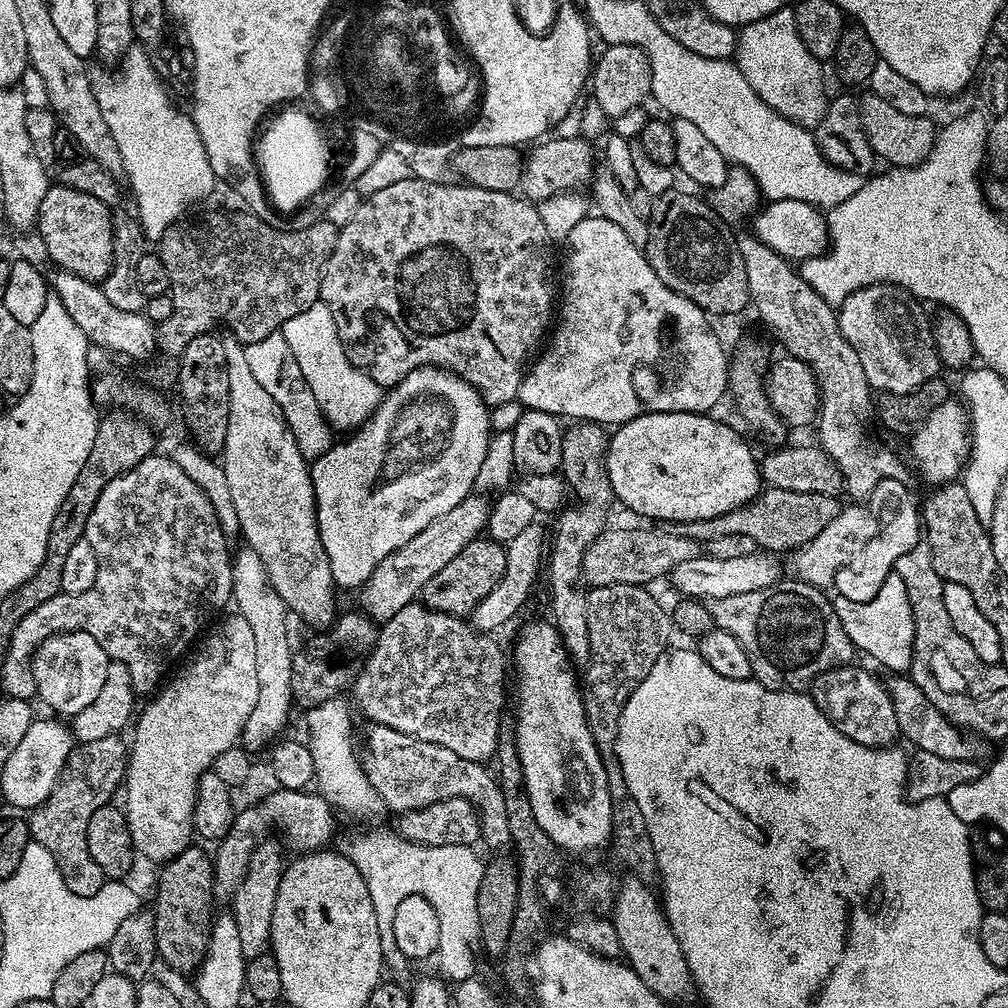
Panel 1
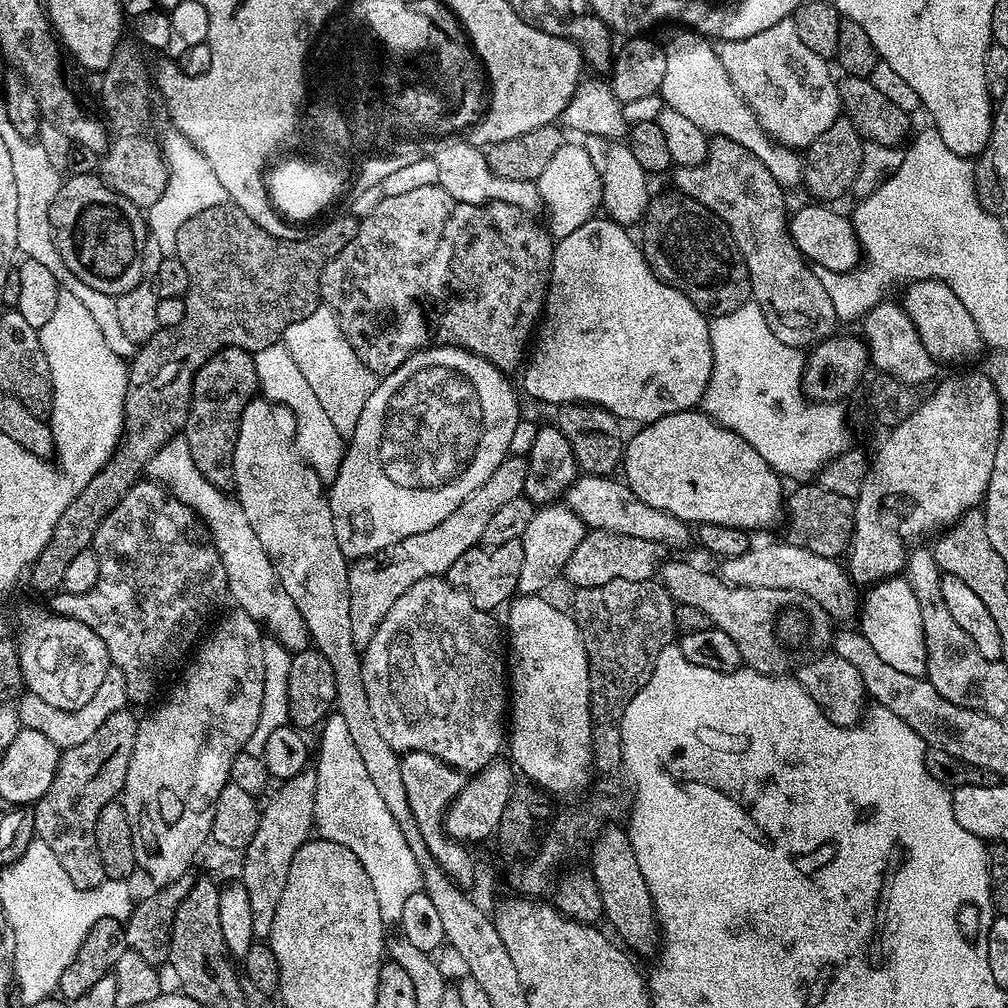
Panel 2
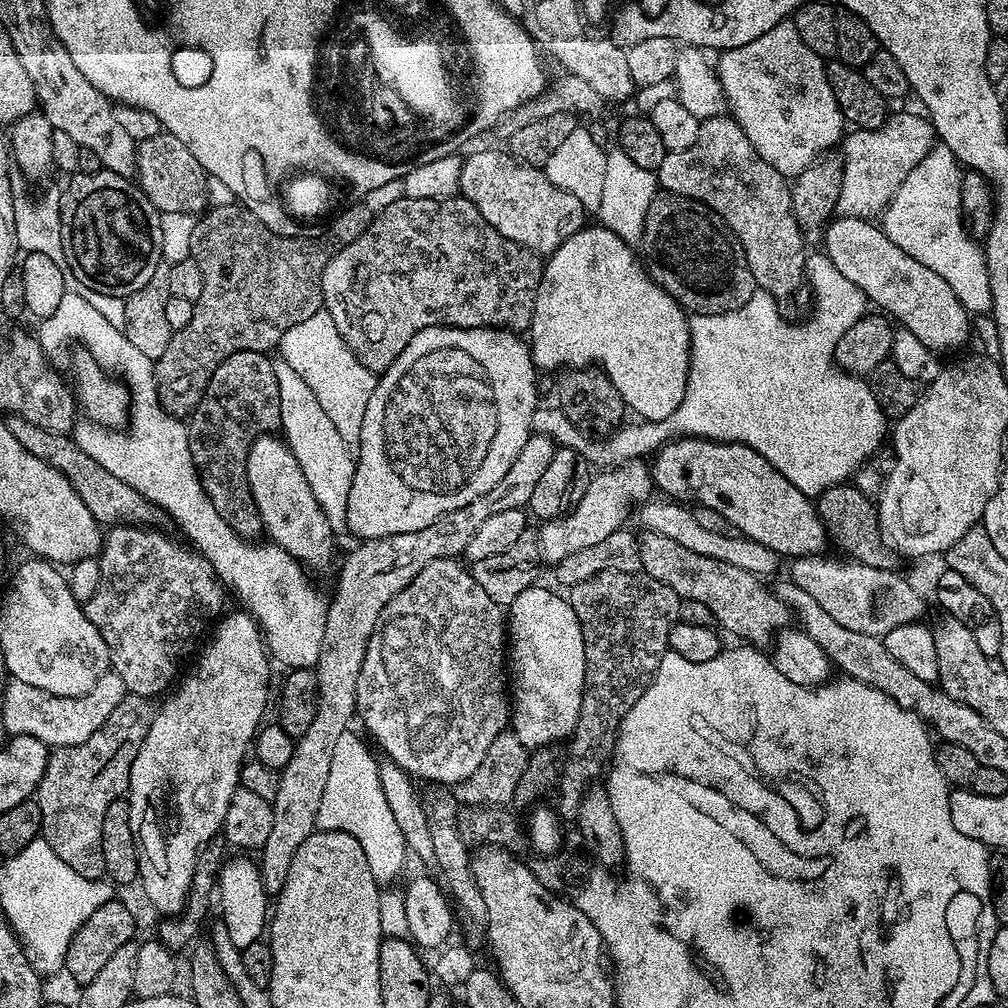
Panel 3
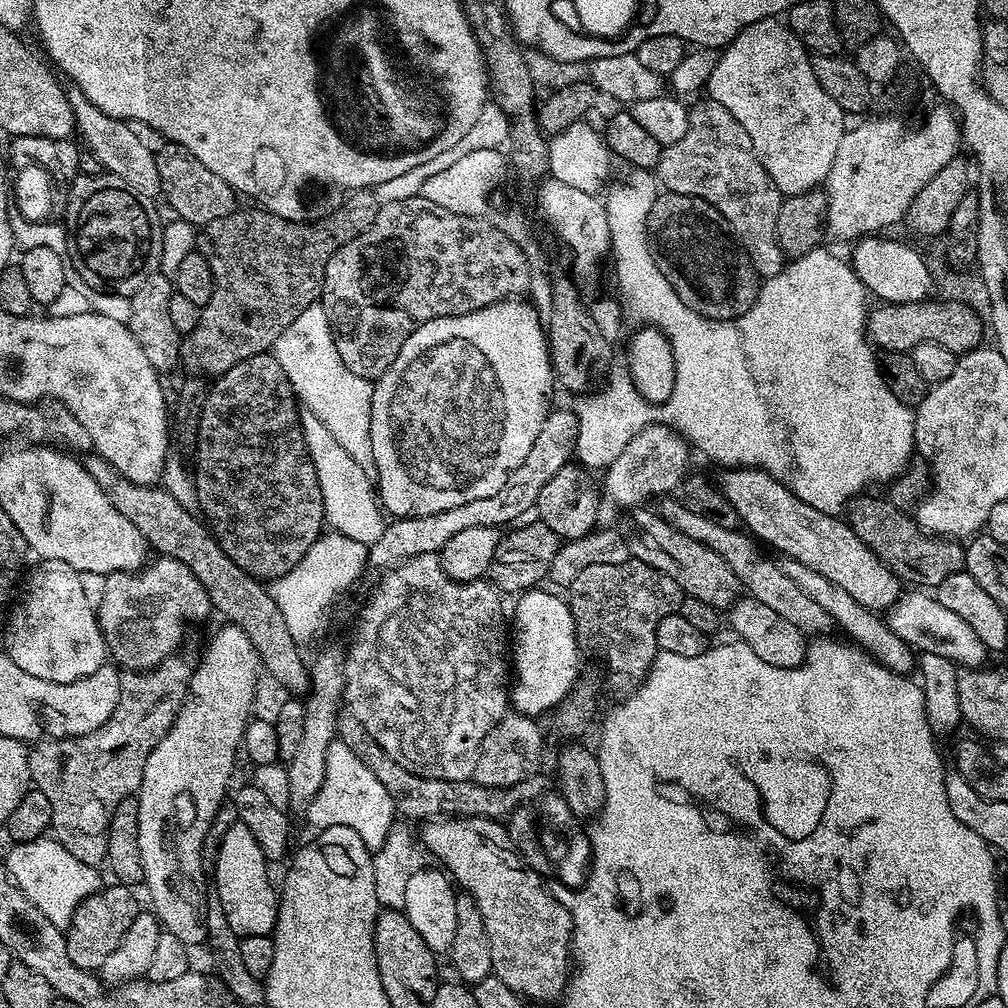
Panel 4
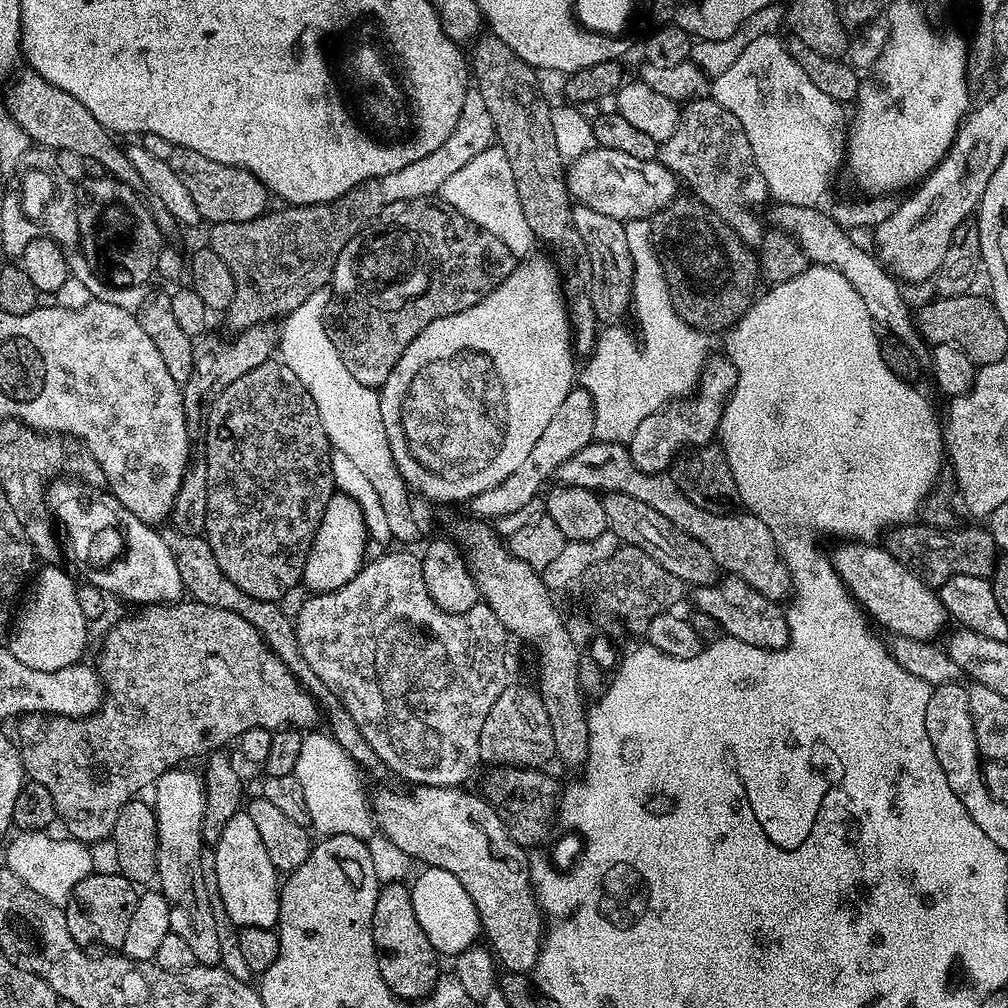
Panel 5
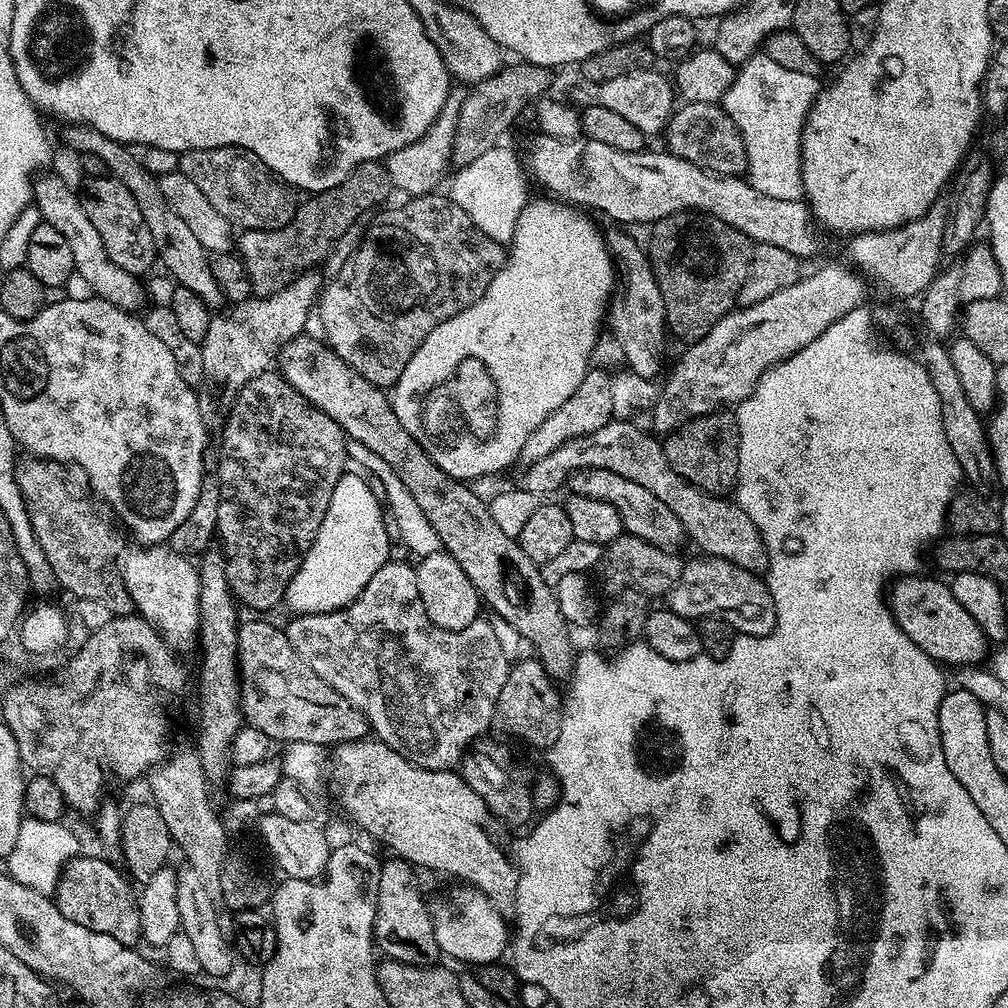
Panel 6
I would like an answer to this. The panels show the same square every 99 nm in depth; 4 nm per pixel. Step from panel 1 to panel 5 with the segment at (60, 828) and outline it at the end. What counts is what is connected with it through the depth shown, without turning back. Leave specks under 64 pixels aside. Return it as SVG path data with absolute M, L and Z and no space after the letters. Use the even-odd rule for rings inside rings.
M191 598L181 599L179 602L166 604L149 604L141 607L133 616L120 620L104 636L104 645L100 648L100 664L98 671L100 679L104 681L106 693L103 704L97 712L90 716L50 716L42 712L29 712L28 715L19 717L15 725L14 740L20 749L20 761L24 763L24 775L28 780L38 782L50 790L54 798L54 806L59 823L64 823L64 828L73 840L81 840L89 846L96 846L99 840L107 841L114 830L114 822L118 818L118 810L127 800L139 797L144 787L155 785L157 778L169 768L175 768L183 762L188 762L191 756L203 757L213 750L225 747L227 740L235 741L245 732L247 728L271 728L273 730L284 730L291 726L296 730L308 730L319 716L321 709L311 692L296 679L295 674L289 670L283 662L276 657L274 650L266 643L264 635L246 618L234 614L230 610L218 610L214 606L206 606L202 602Z

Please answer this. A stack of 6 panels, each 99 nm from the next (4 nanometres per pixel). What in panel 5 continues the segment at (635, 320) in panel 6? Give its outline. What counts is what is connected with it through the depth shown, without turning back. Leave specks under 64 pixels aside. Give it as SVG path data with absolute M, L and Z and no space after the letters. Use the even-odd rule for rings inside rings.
M573 203L574 230L588 251L590 269L590 295L597 321L616 322L624 311L632 308L632 286L636 278L636 262L630 258L630 245L626 242L625 221L615 220L607 214L598 214L590 206Z

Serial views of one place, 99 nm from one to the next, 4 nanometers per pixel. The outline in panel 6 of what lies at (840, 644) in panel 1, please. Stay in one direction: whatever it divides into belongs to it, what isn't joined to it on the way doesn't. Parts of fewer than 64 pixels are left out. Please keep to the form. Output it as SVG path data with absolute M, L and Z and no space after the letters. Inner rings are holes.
M590 468L569 476L567 487L571 495L598 498L598 502L610 502L610 506L618 510L618 518L622 518L622 526L629 536L637 536L654 546L669 550L679 549L679 544L685 543L686 533L682 522L678 522L676 515L670 511L670 506L666 506L666 502L661 502L659 498L654 498L654 494L638 486L638 482L630 482L630 478L622 478L613 471Z

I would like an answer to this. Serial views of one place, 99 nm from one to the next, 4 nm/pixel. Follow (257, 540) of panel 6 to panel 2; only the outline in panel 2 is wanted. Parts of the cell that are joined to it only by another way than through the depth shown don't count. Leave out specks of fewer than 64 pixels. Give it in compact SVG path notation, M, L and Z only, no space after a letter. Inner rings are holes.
M224 348L215 352L192 380L192 401L182 438L190 446L194 466L198 466L198 470L202 470L202 478L214 482L214 486L229 487L242 410L257 395L259 387L256 357L241 348Z

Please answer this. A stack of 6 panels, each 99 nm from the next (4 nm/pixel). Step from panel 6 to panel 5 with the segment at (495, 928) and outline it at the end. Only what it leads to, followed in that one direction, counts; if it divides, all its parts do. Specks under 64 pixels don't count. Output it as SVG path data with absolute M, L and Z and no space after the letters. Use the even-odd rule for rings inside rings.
M427 866L419 870L421 872L417 874L416 881L414 876L410 884L414 914L436 953L444 958L455 958L460 952L473 947L479 941L476 939L481 939L482 927L478 910L470 894L466 894L466 886L462 886L462 882L458 882L458 878L450 874L450 870Z

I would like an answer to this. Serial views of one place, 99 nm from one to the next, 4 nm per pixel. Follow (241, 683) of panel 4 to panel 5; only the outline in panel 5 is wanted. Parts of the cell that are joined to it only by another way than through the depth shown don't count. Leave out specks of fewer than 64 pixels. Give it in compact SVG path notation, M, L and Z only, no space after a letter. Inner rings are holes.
M187 767L169 768L157 778L154 791L156 800L156 825L158 826L158 866L156 880L158 891L164 895L170 906L170 926L190 946L197 964L219 965L218 926L210 911L210 901L206 898L200 848L205 847L203 840L204 781L201 773L187 772Z

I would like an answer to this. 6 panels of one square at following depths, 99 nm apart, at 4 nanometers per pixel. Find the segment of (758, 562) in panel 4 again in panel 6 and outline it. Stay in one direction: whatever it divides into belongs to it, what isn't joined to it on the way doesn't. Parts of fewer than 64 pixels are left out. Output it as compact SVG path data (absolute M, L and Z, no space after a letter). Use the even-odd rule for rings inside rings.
M613 418L609 424L602 426L602 430L594 430L594 434L568 440L558 446L558 450L546 454L546 458L528 464L524 472L523 491L533 494L556 492L560 487L563 489L569 476L577 472L590 468L613 471L622 478L630 478L630 482L638 482L638 486L650 490L654 498L666 502L678 522L682 522L687 539L693 540L701 548L701 553L734 562L734 566L742 566L742 570L763 573L768 566L766 546L758 534L758 526L750 522L740 505L731 499L717 498L698 490L682 479L666 462L663 443L651 431L643 432L638 425L632 423L636 422Z

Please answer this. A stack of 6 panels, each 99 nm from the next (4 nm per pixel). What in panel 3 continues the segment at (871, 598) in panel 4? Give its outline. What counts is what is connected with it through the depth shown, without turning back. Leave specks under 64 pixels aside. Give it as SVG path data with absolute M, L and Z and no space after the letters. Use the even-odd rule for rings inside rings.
M681 436L679 438L669 439L660 445L655 453L656 461L651 461L652 482L657 489L660 488L665 497L675 498L677 501L687 501L688 492L696 499L695 503L701 508L709 508L718 514L722 514L722 518L726 518L726 522L730 522L736 527L737 533L742 536L749 536L754 542L762 542L762 546L766 546L770 550L774 550L777 556L781 558L795 558L798 556L819 556L825 551L824 547L830 544L830 537L824 528L823 522L820 520L819 514L816 512L816 505L808 496L805 495L805 489L794 486L788 481L788 477L783 476L778 470L774 470L774 466L770 466L770 462L766 462L766 458L762 458L762 454L758 454L758 450L754 450L745 444L728 444L724 440L702 440L699 436Z

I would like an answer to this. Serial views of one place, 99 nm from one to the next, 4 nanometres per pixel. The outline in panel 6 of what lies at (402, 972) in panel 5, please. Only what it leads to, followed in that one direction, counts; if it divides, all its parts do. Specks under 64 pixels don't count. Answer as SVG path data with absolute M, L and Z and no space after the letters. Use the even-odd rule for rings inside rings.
M388 858L380 866L374 944L390 960L413 964L419 968L432 966L441 959L438 938L434 938L434 922L429 901L424 900L417 869L406 860Z

